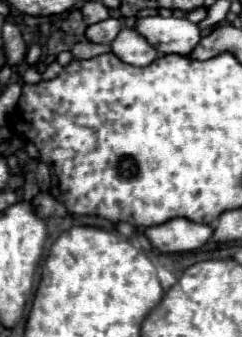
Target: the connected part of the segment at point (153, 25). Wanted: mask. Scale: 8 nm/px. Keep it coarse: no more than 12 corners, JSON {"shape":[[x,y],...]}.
{"shape":[[143,17],[135,29],[161,55],[189,55],[201,29],[187,17]]}

